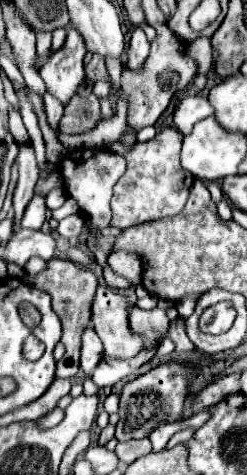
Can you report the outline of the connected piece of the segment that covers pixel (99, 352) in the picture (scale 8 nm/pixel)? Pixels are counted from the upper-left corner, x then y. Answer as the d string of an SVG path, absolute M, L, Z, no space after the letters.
M89 326L83 334L83 346L81 346L81 368L85 372L85 378L89 378L97 366L97 362L101 362L103 358L103 346L99 336L95 334L95 330Z

